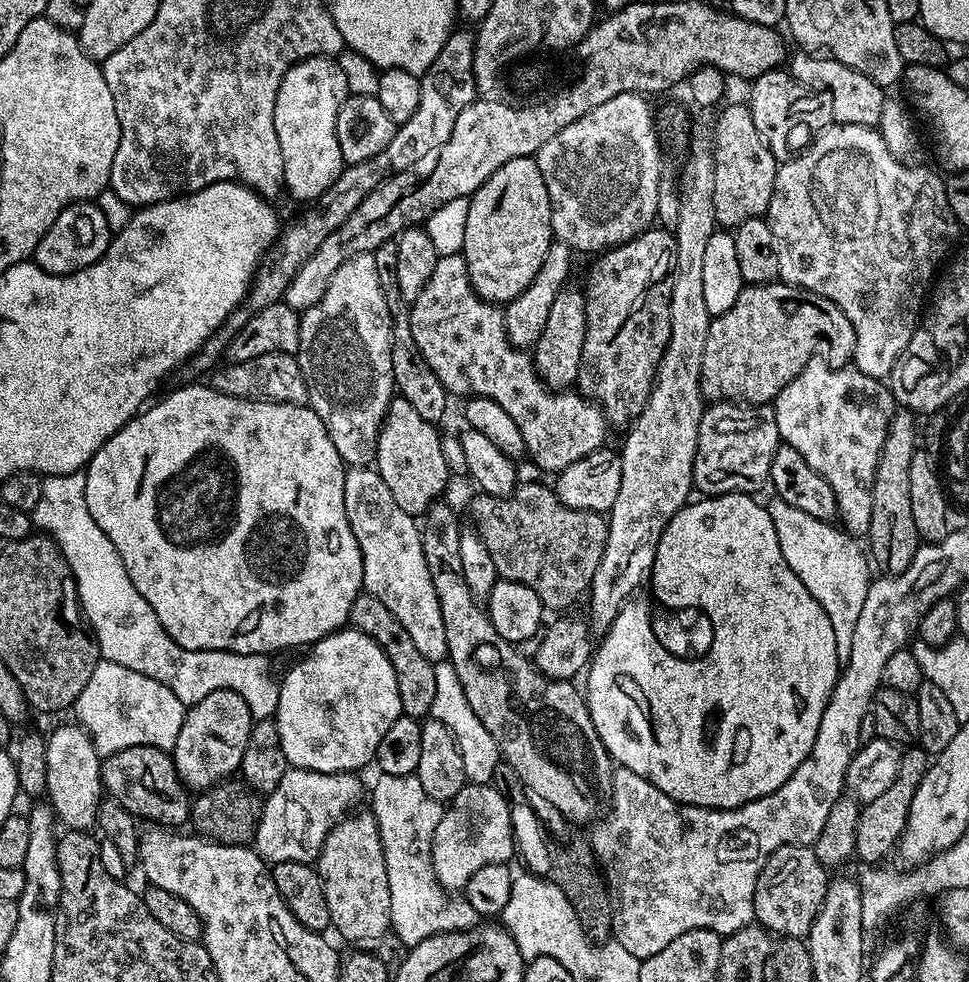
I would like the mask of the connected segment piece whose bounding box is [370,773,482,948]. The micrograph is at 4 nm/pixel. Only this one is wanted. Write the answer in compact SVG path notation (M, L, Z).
M379 773L372 790L370 811L374 813L379 826L379 836L382 838L383 857L386 863L387 881L390 885L391 931L402 942L412 948L418 942L424 941L438 933L463 932L481 923L482 917L462 898L451 898L449 893L437 881L432 860L434 831L441 821L443 805L426 794L422 782L415 773L410 775L386 775Z

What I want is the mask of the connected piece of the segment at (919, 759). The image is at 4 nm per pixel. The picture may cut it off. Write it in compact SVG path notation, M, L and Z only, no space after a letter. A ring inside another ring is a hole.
M908 746L901 751L900 765L898 766L898 778L894 778L887 790L875 793L860 809L860 817L857 822L857 836L855 859L864 866L876 866L888 855L897 851L900 835L904 833L904 827L910 814L910 802L914 802L914 794L922 782L930 763L929 753L919 746Z

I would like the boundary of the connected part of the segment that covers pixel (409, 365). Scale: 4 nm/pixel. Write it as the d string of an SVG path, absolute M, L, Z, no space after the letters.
M387 240L372 253L374 263L378 265L378 282L382 286L382 294L386 298L386 306L390 310L392 319L392 345L390 346L392 383L395 391L402 398L406 398L410 406L414 406L414 410L421 418L426 418L426 422L431 424L439 425L440 419L448 412L450 394L442 386L442 382L438 382L426 358L422 358L422 350L418 350L418 342L414 342L414 330L410 330L410 304L403 300L398 286L398 252L397 241Z

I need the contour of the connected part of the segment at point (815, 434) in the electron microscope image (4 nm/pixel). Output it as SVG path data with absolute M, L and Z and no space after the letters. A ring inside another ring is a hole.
M817 358L776 395L774 407L781 441L794 446L794 450L798 450L798 454L802 454L806 462L810 462L810 470L822 474L822 478L830 482L843 531L856 538L863 537L870 526L874 474L888 437L888 427L898 411L891 387L883 379L862 374L862 370L854 366L834 368L831 364L825 364L823 359Z

